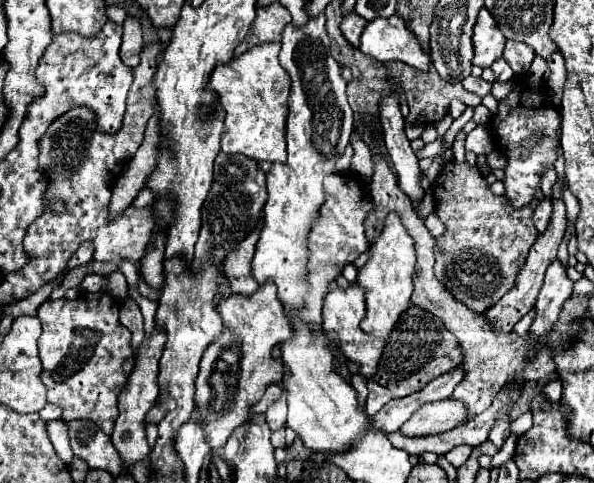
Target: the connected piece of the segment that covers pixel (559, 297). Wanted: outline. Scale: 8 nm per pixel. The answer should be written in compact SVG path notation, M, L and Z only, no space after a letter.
M560 260L552 262L552 266L548 266L546 270L544 286L536 300L536 318L530 326L532 334L536 336L548 334L552 324L558 320L564 300L572 294L572 288L574 288L574 282L568 278L566 266L560 264Z

